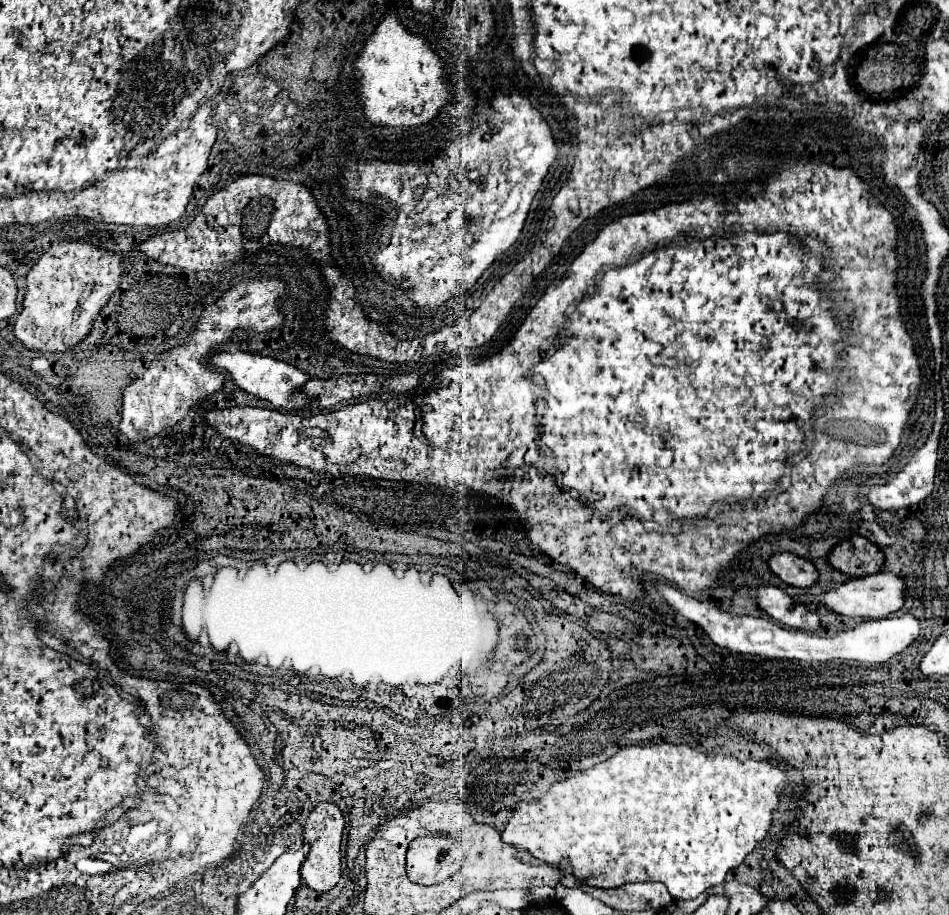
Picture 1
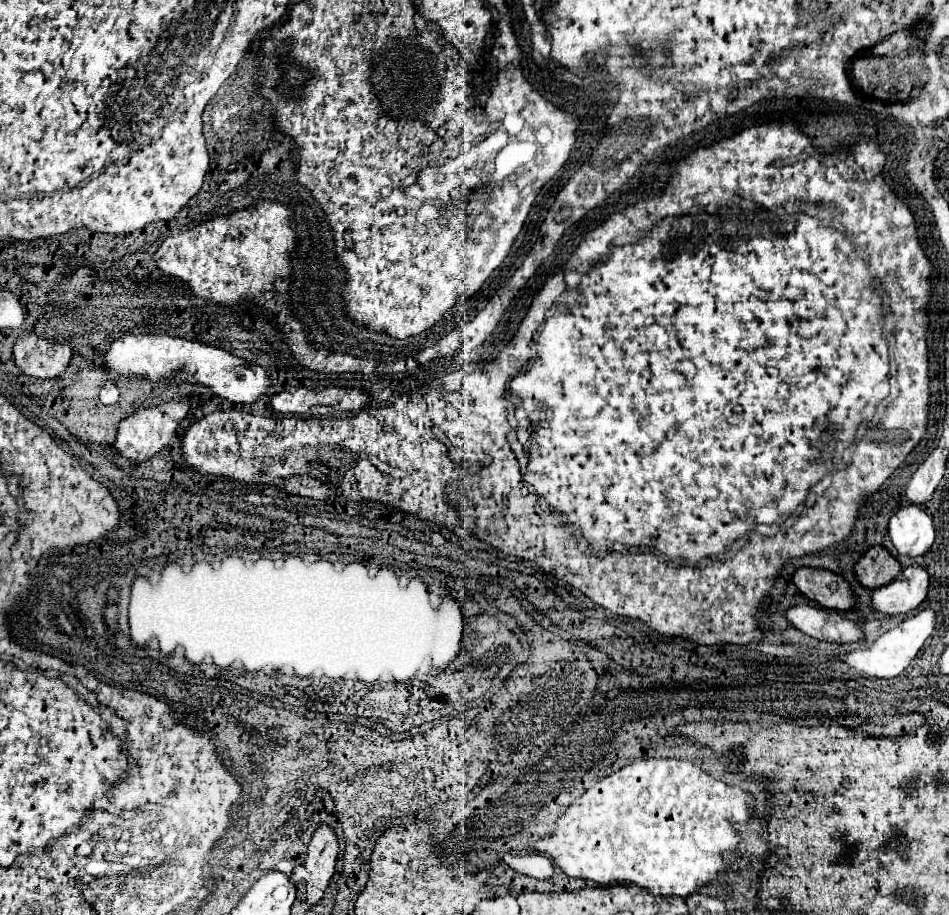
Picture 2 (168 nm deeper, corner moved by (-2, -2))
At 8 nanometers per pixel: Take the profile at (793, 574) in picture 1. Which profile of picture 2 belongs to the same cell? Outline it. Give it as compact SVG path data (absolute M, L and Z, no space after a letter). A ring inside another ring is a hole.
M802 567L792 577L794 585L810 601L816 601L820 607L850 611L856 607L856 597L850 583L832 571Z

